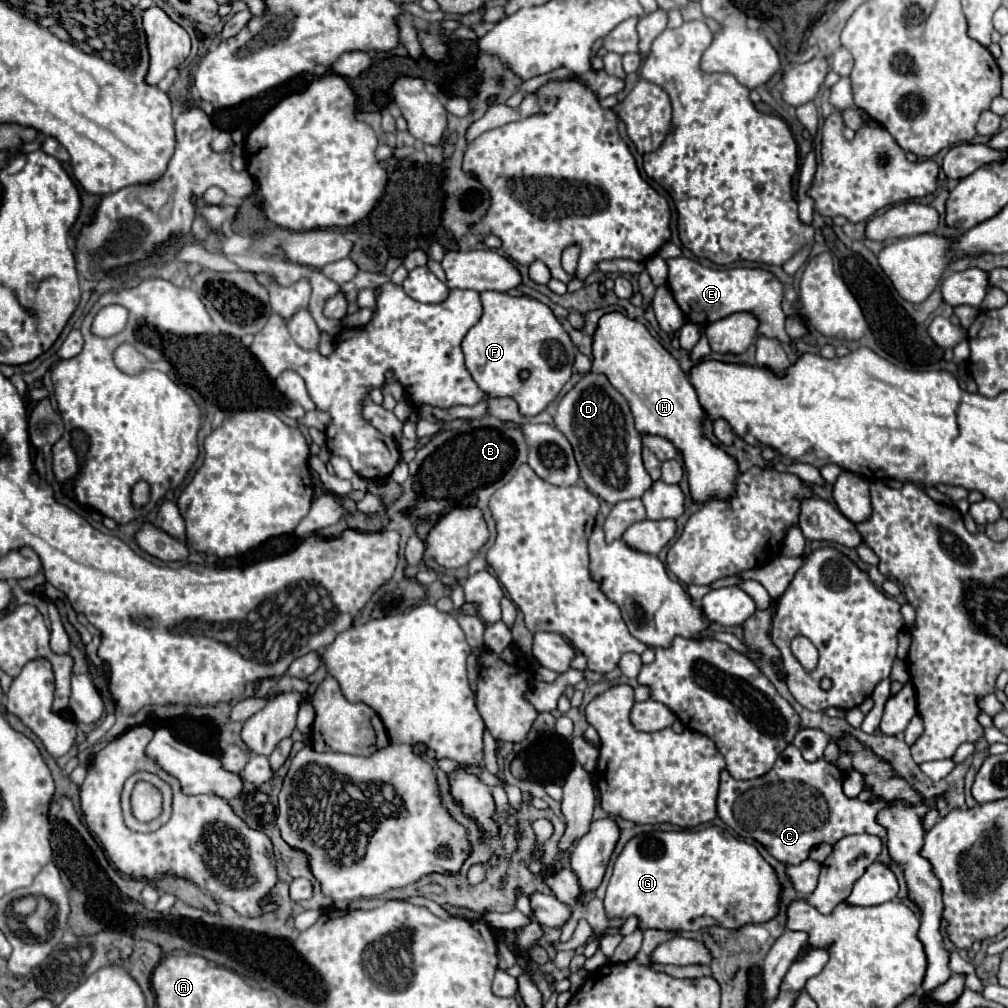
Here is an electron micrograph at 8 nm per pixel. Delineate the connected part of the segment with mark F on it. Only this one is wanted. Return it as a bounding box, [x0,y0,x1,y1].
[463,292,577,416]

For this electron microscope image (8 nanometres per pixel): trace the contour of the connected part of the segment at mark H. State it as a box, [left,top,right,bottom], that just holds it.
[593,312,739,504]

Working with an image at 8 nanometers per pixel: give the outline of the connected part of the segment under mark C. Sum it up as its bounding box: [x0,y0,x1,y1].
[717,744,885,866]

